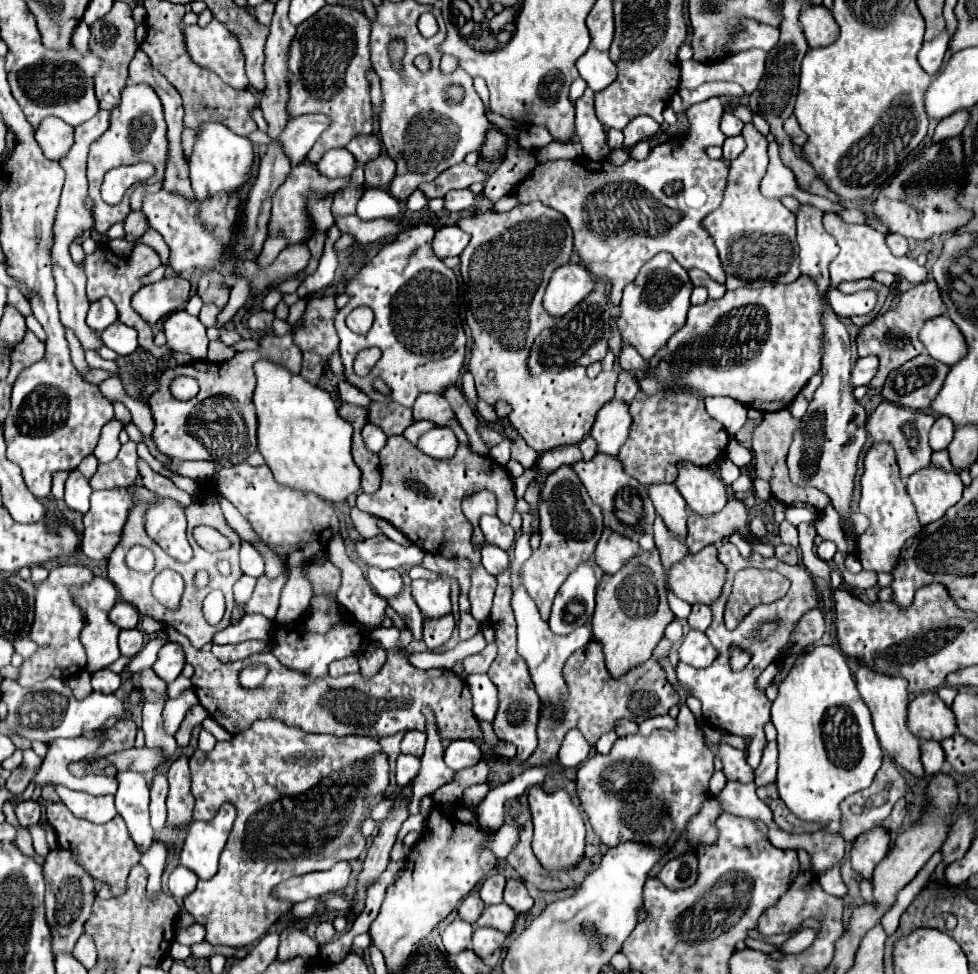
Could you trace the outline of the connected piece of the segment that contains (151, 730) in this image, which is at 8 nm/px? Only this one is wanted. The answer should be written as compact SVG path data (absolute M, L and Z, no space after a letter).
M164 700L144 702L142 730L146 734L146 746L148 748L168 748L168 752L176 752L178 746L176 746L174 736L164 736L162 708L164 708Z

